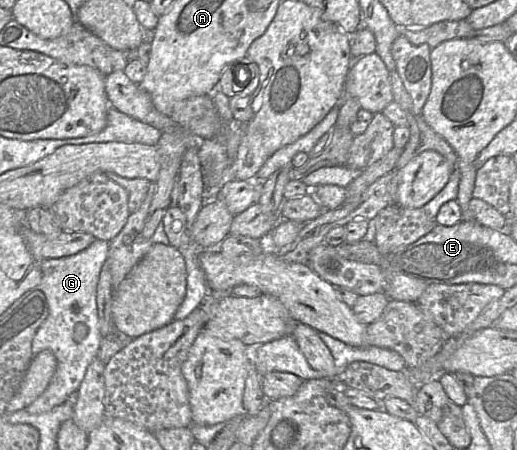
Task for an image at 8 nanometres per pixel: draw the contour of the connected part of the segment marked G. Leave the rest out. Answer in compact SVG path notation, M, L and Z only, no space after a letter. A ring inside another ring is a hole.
M95 239L90 246L74 255L38 261L42 271L42 280L35 289L45 295L49 314L32 340L32 356L43 350L49 350L57 360L57 368L45 391L25 408L30 414L48 412L73 398L88 366L98 357L101 335L96 304L97 285L108 249L109 241ZM77 323L83 323L88 328L87 336L80 343L73 339Z

